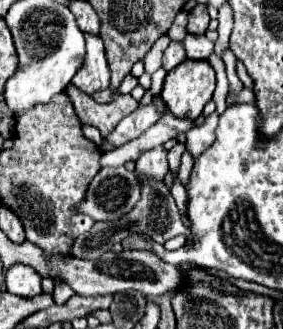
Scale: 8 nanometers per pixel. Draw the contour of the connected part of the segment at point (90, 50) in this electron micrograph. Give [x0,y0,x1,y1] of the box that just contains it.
[72,34,110,94]

